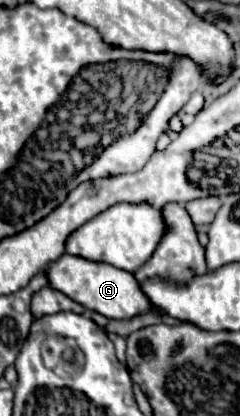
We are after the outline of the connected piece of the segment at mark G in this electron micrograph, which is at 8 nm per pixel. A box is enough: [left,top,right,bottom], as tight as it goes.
[44,254,152,318]

